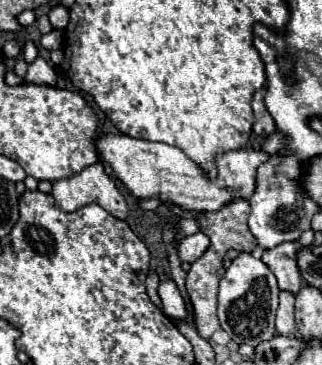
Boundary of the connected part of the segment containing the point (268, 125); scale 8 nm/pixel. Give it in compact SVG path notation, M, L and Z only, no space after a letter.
M265 88L257 90L253 96L253 114L255 114L255 122L253 122L253 132L257 136L269 136L275 132L275 122L271 118L271 114L265 108Z

